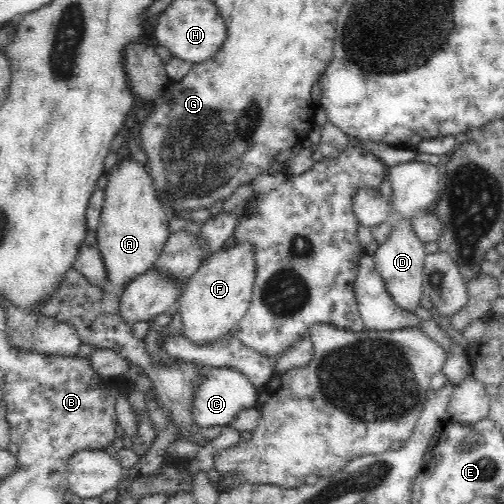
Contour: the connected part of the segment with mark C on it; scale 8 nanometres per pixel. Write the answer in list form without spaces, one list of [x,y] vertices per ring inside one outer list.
[[[212,367],[208,370],[206,378],[202,380],[202,384],[198,385],[190,412],[193,422],[202,428],[224,426],[228,425],[241,410],[254,407],[256,400],[257,390],[255,386],[240,370],[229,367]]]

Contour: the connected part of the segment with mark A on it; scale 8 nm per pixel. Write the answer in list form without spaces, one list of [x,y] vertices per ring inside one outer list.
[[[134,157],[120,159],[107,173],[104,204],[97,232],[97,247],[109,282],[124,288],[136,276],[154,267],[169,238],[168,217],[158,200],[148,170]]]

